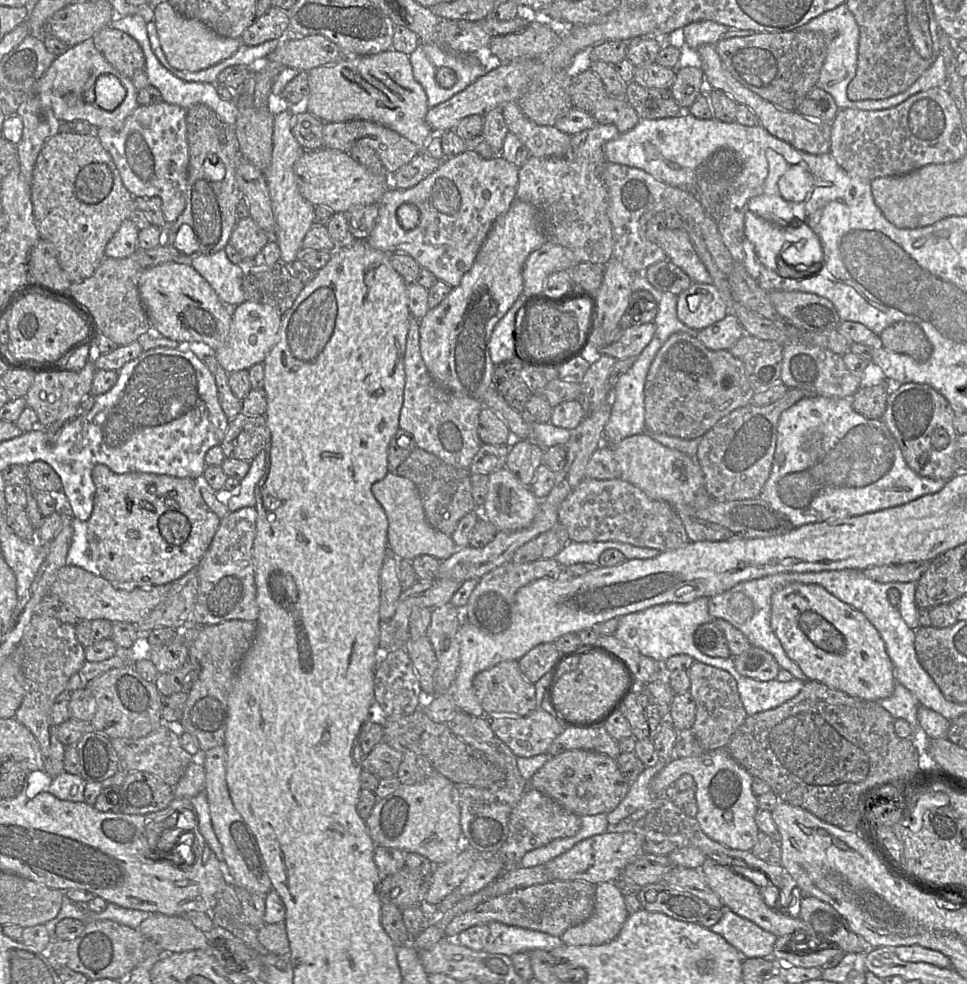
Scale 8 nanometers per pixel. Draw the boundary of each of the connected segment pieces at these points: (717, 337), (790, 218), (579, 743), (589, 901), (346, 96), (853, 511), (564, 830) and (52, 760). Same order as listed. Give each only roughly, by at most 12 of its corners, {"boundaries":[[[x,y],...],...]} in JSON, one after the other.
{"boundaries":[[[738,318],[700,329],[696,337],[708,349],[728,350],[744,334]],[[778,195],[753,198],[748,211],[780,227],[805,225]],[[603,726],[567,727],[546,754],[587,750],[616,759]],[[596,884],[518,888],[454,917],[445,938],[494,921],[561,937],[592,915]],[[393,48],[307,71],[305,111],[365,120],[422,151],[434,135],[409,55]],[[852,397],[780,415],[759,498],[798,527],[899,506],[915,473]],[[528,787],[510,814],[497,855],[505,870],[527,852],[572,837],[580,826]],[[34,615],[18,645],[25,681],[14,718],[44,772],[64,772],[50,712],[85,663],[74,625]]]}

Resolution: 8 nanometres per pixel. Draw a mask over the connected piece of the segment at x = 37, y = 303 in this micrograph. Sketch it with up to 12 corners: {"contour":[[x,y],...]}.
{"contour":[[40,295],[6,318],[13,359],[54,360],[83,339],[84,321]]}

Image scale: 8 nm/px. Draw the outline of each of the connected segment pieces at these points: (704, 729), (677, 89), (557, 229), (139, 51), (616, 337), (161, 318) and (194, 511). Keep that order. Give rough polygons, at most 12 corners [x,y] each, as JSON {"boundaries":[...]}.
{"boundaries":[[[695,661],[691,730],[704,751],[726,748],[747,718],[737,682]],[[676,66],[669,88],[677,103],[690,108],[699,95],[702,68]],[[597,124],[570,155],[531,156],[516,198],[576,263],[613,256],[604,146]],[[105,26],[95,48],[132,79],[145,71],[142,47],[122,30]],[[654,322],[610,335],[600,354],[637,358],[655,336]],[[191,265],[146,268],[138,289],[153,331],[225,344],[232,308]],[[104,464],[92,568],[123,590],[198,565],[220,518],[190,477]]]}

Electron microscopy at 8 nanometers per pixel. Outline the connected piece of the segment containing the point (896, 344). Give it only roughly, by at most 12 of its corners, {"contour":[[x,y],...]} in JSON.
{"contour":[[900,321],[881,332],[882,347],[920,363],[933,351],[922,328]]}

